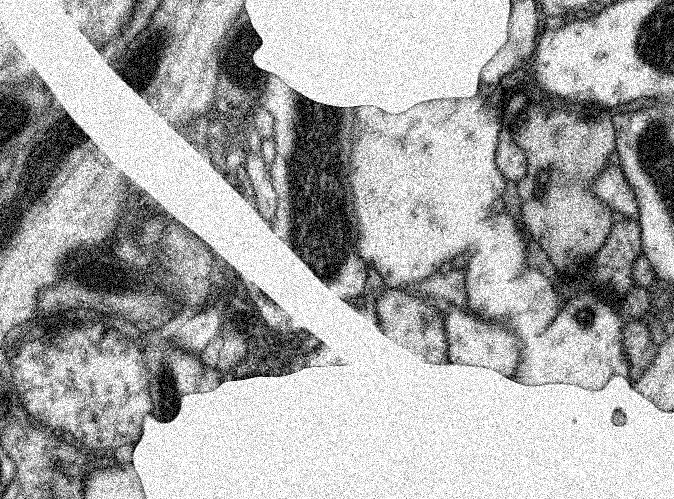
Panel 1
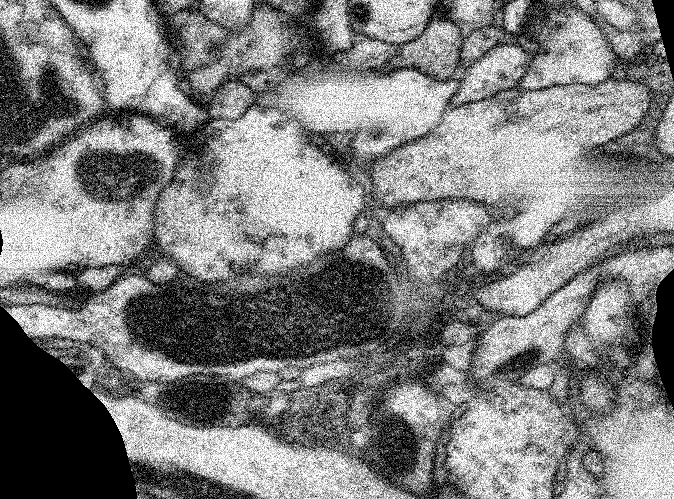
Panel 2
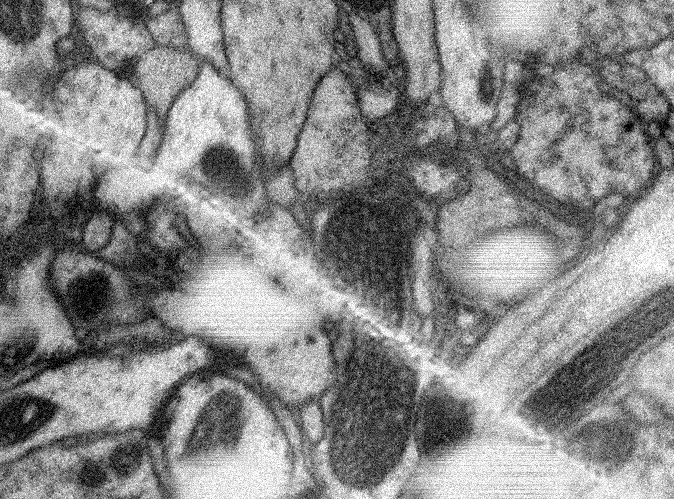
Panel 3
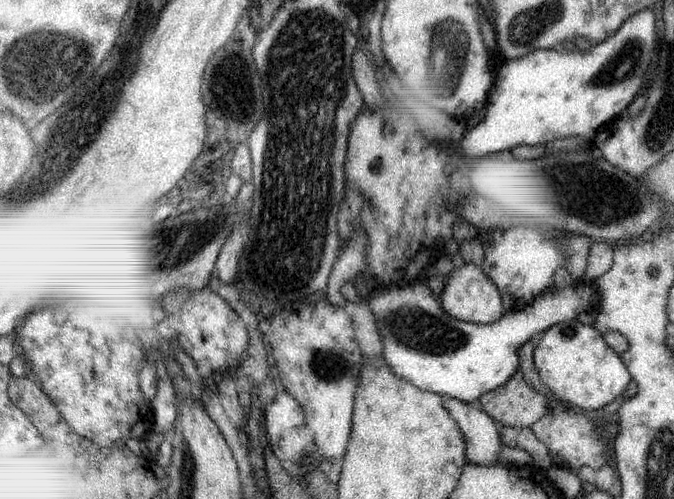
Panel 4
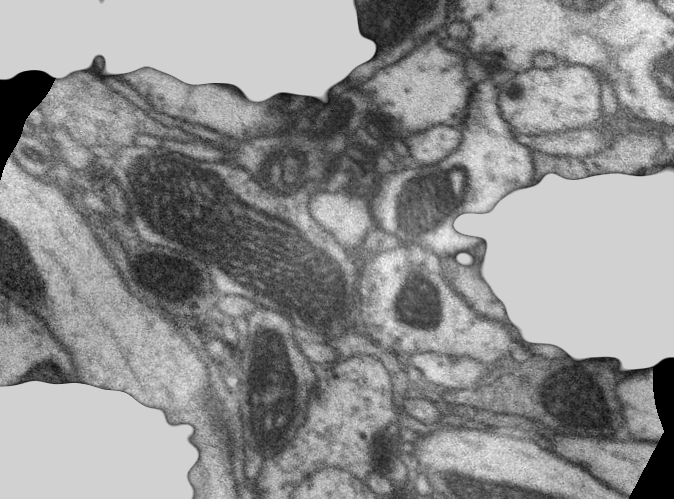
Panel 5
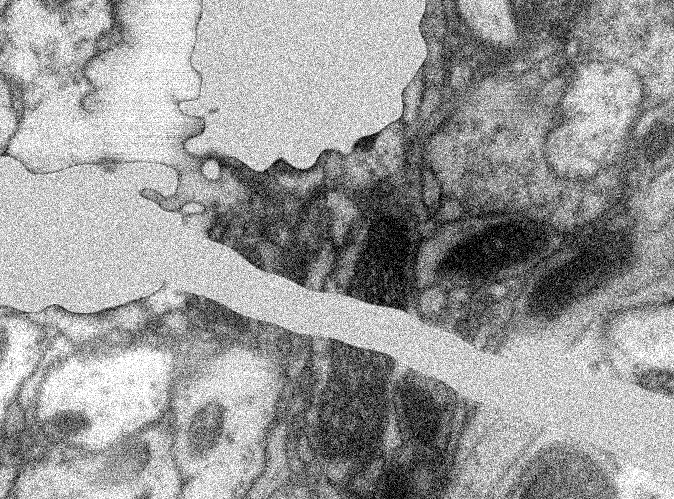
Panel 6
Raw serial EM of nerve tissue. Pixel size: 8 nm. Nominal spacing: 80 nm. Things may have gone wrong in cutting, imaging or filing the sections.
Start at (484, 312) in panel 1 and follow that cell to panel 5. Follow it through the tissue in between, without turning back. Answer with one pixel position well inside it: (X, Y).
(428, 146)

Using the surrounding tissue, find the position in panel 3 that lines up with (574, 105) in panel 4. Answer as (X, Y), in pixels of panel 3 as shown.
(89, 382)

